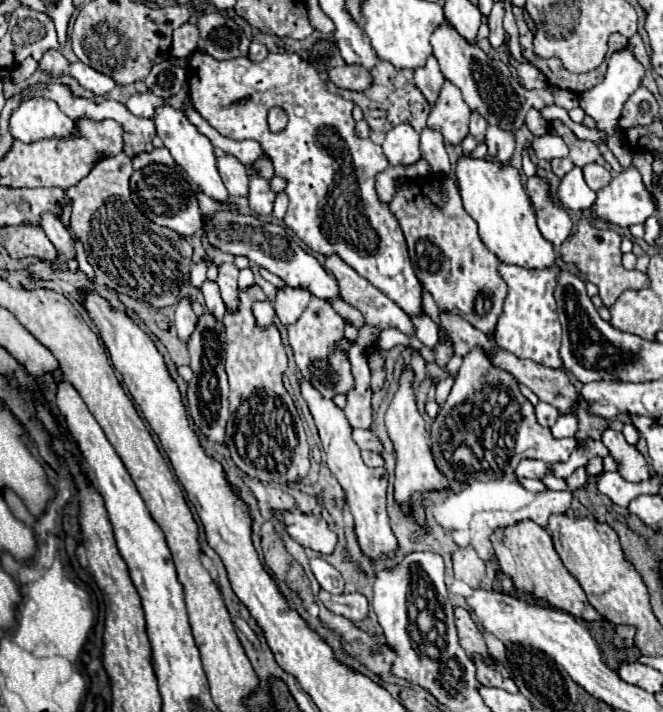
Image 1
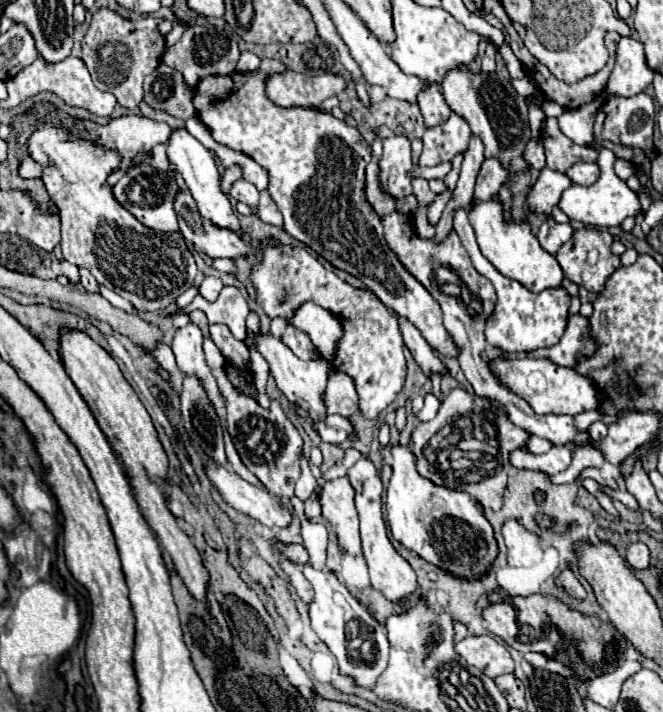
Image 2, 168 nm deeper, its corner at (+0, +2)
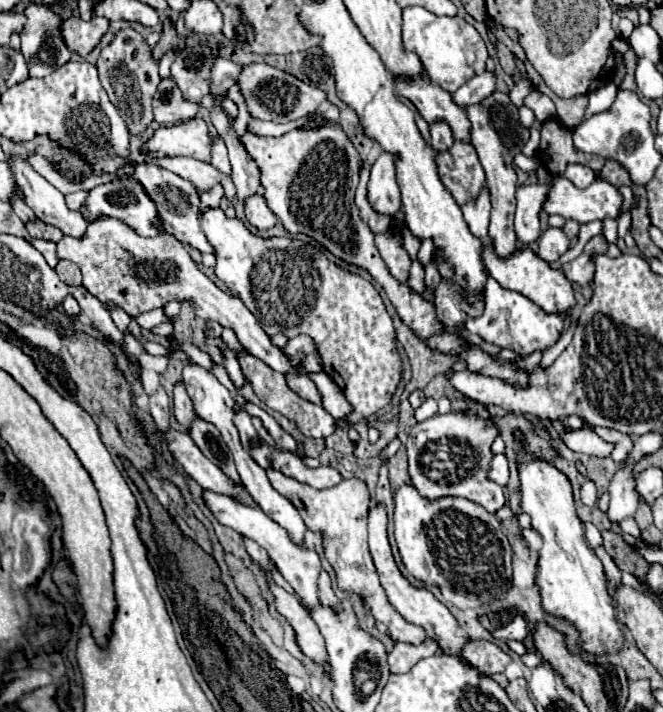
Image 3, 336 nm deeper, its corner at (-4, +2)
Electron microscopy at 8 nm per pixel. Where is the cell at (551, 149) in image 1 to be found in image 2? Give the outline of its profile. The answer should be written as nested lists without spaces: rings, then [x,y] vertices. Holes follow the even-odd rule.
[[[530,139],[530,143],[524,149],[524,159],[534,169],[542,169],[544,167],[544,147],[542,147],[540,139]]]

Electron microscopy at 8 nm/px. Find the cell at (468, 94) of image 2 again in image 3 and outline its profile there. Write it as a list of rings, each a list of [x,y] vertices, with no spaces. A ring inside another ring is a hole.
[[[492,93],[482,103],[466,107],[466,115],[472,123],[472,145],[478,151],[480,165],[486,173],[486,187],[490,191],[492,215],[490,215],[490,229],[488,235],[494,245],[494,253],[500,259],[508,259],[516,251],[516,235],[514,235],[514,211],[516,211],[516,173],[512,169],[514,155],[528,143],[530,131],[518,123],[518,109],[512,105],[510,97],[504,93]]]

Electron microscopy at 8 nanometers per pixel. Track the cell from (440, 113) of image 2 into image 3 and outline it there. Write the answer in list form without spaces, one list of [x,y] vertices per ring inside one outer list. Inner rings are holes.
[[[436,121],[436,123],[432,123],[432,125],[430,125],[430,135],[432,135],[430,145],[432,145],[438,153],[448,151],[448,149],[452,147],[452,143],[454,143],[452,131],[450,131],[450,127],[448,127],[444,121]]]

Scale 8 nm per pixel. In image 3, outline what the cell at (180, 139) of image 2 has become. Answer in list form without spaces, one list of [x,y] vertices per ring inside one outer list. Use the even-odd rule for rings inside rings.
[[[222,209],[204,211],[200,227],[208,243],[214,247],[216,277],[224,281],[230,291],[238,293],[238,297],[258,319],[258,325],[266,331],[266,335],[284,333],[288,339],[292,339],[300,333],[306,333],[314,339],[324,371],[342,389],[346,401],[352,407],[352,411],[346,415],[346,421],[350,425],[366,421],[370,415],[390,403],[400,383],[402,365],[400,355],[396,351],[396,333],[392,319],[370,281],[328,261],[324,251],[312,249],[312,245],[306,241],[294,237],[262,239],[258,235],[252,235],[242,221],[238,221],[236,217],[228,219]]]

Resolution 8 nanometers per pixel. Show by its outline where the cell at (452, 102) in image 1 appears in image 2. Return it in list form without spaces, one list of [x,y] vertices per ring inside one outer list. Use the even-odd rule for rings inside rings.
[[[450,115],[442,127],[428,127],[424,133],[424,151],[418,165],[432,167],[452,161],[456,153],[464,153],[470,141],[470,125],[462,115]]]

